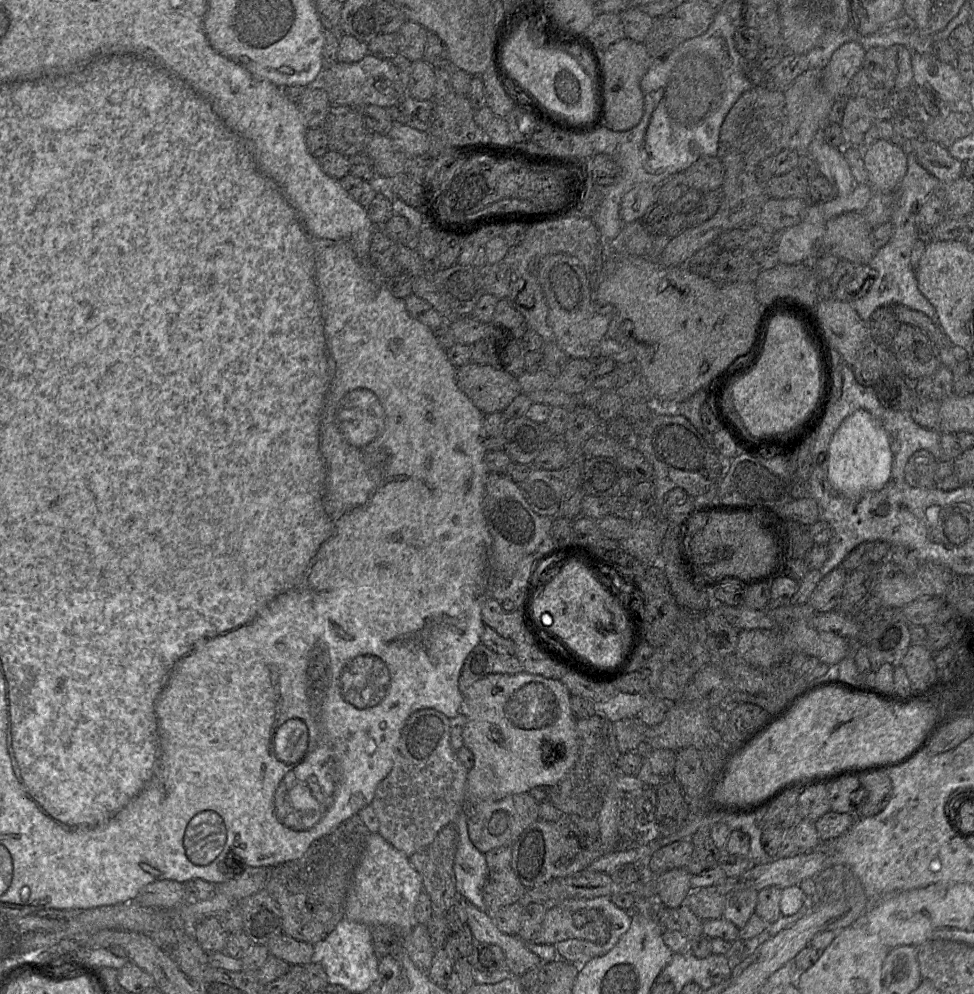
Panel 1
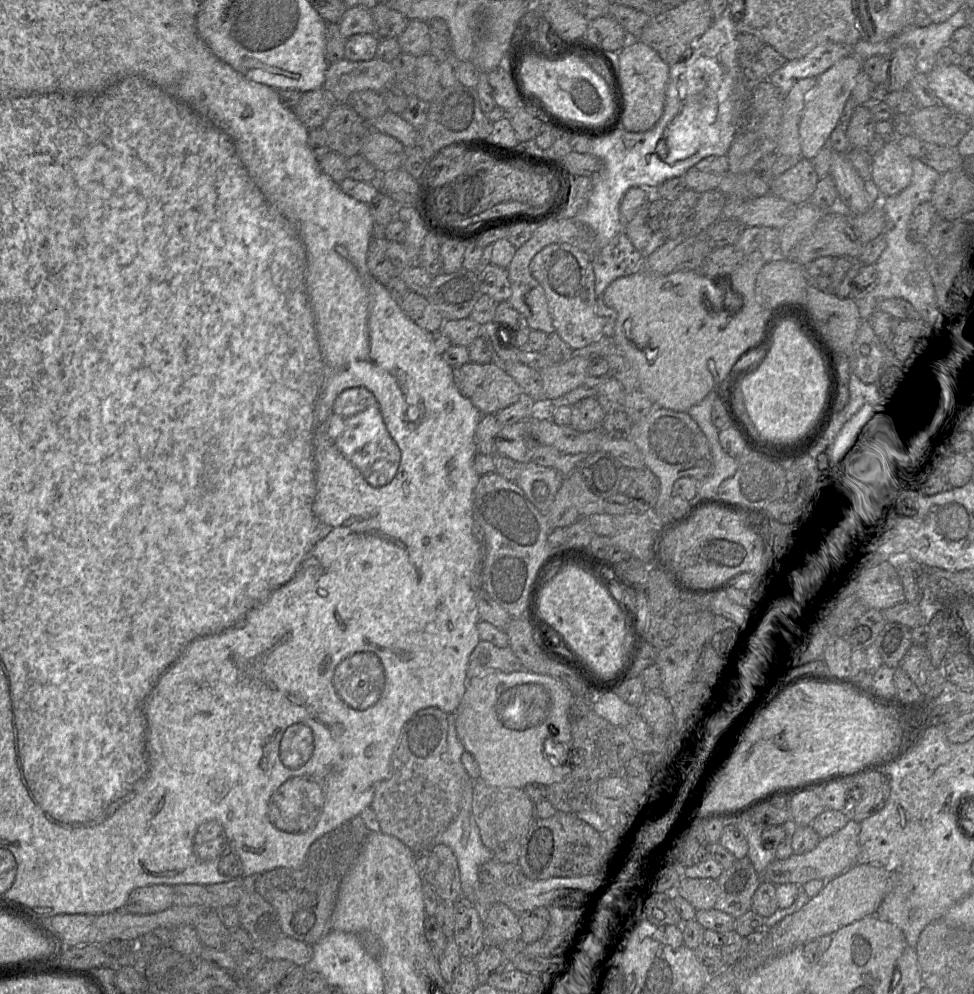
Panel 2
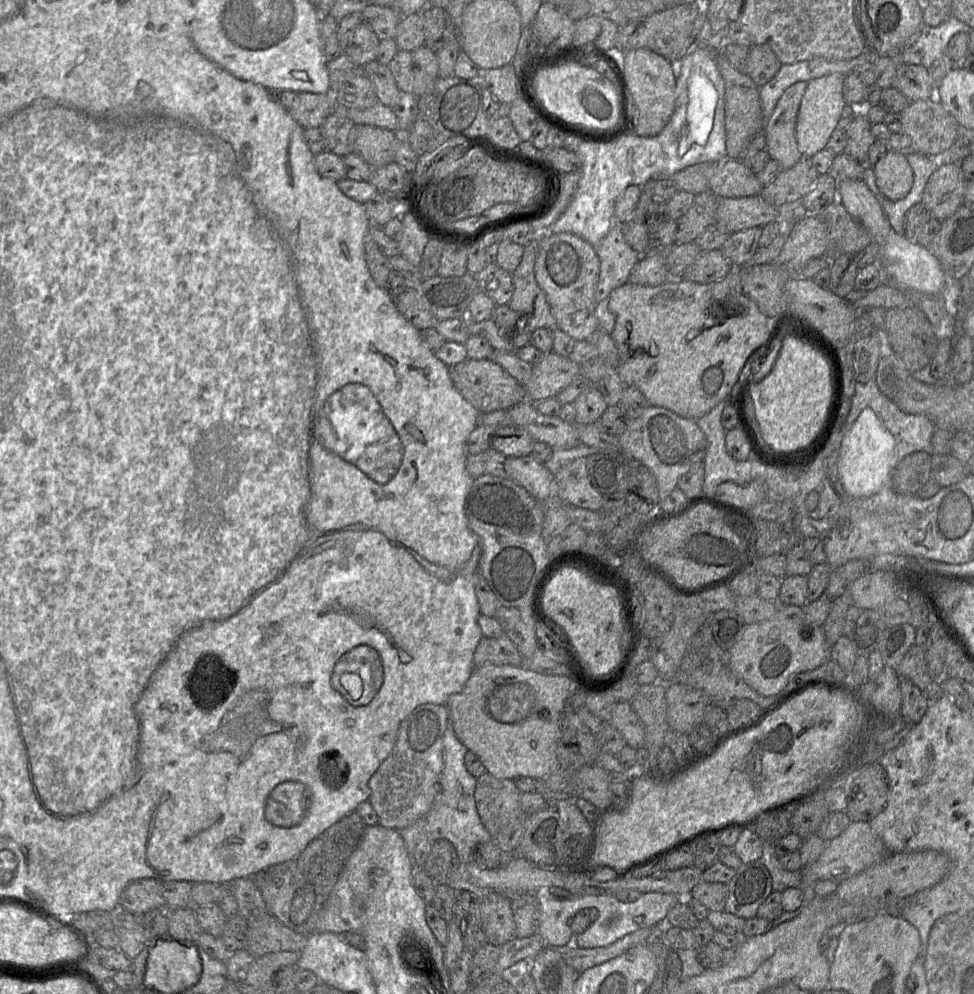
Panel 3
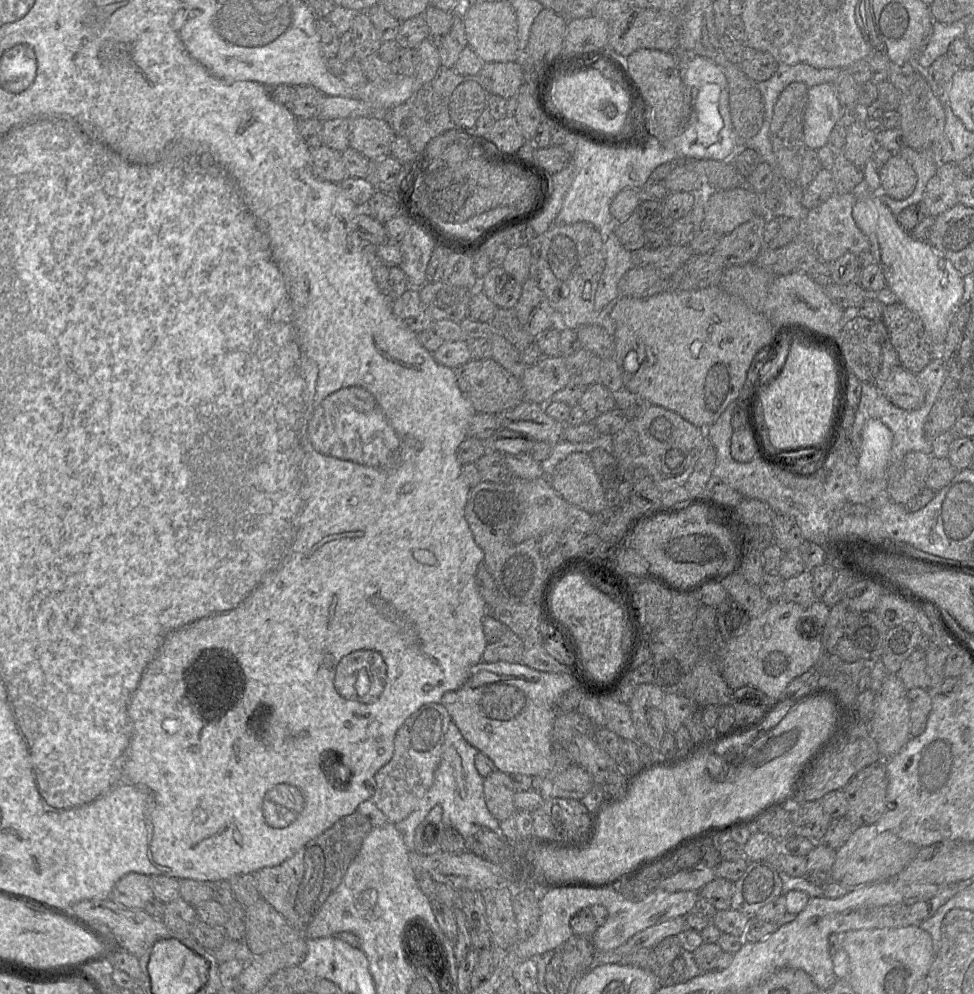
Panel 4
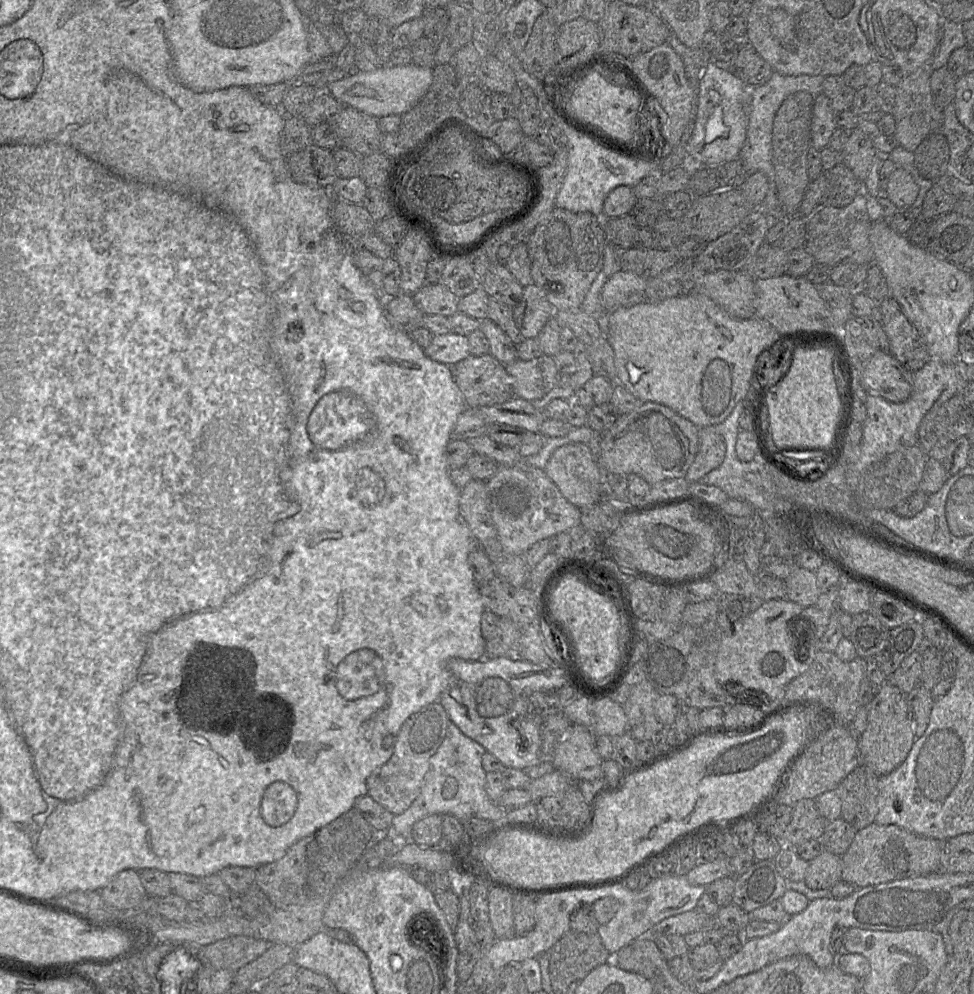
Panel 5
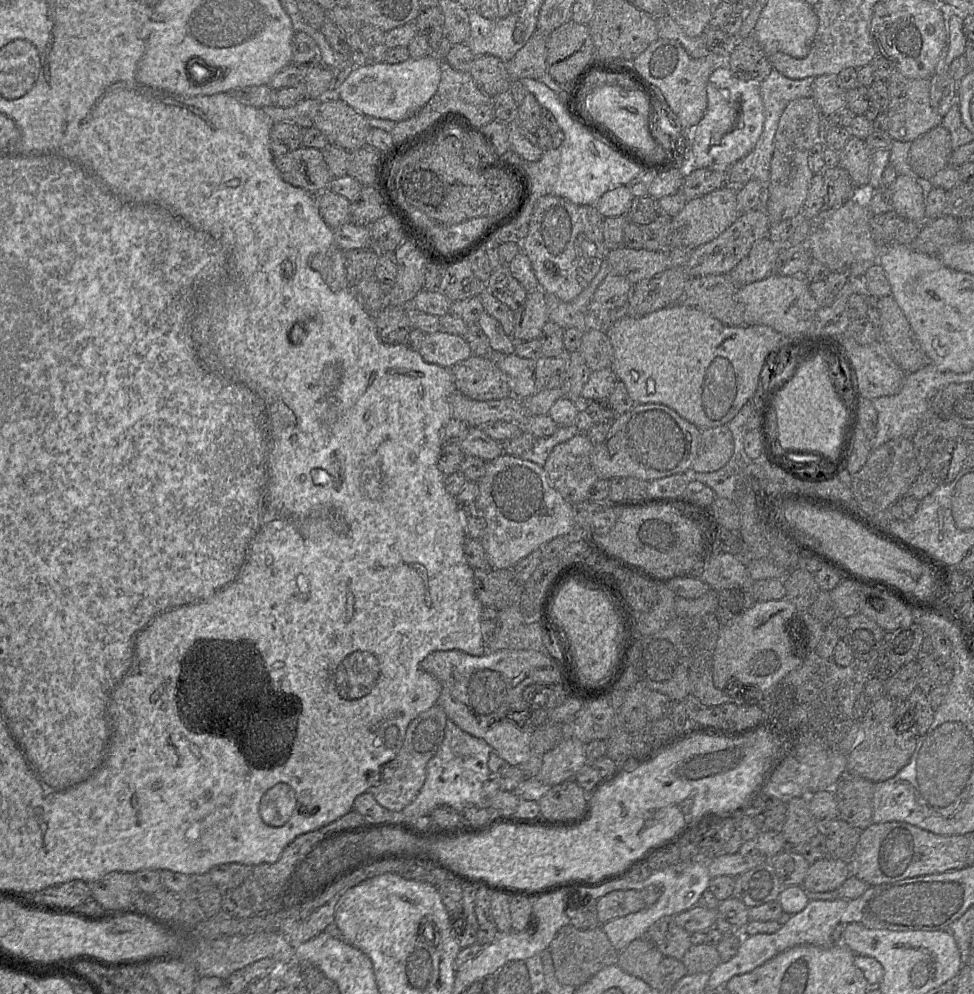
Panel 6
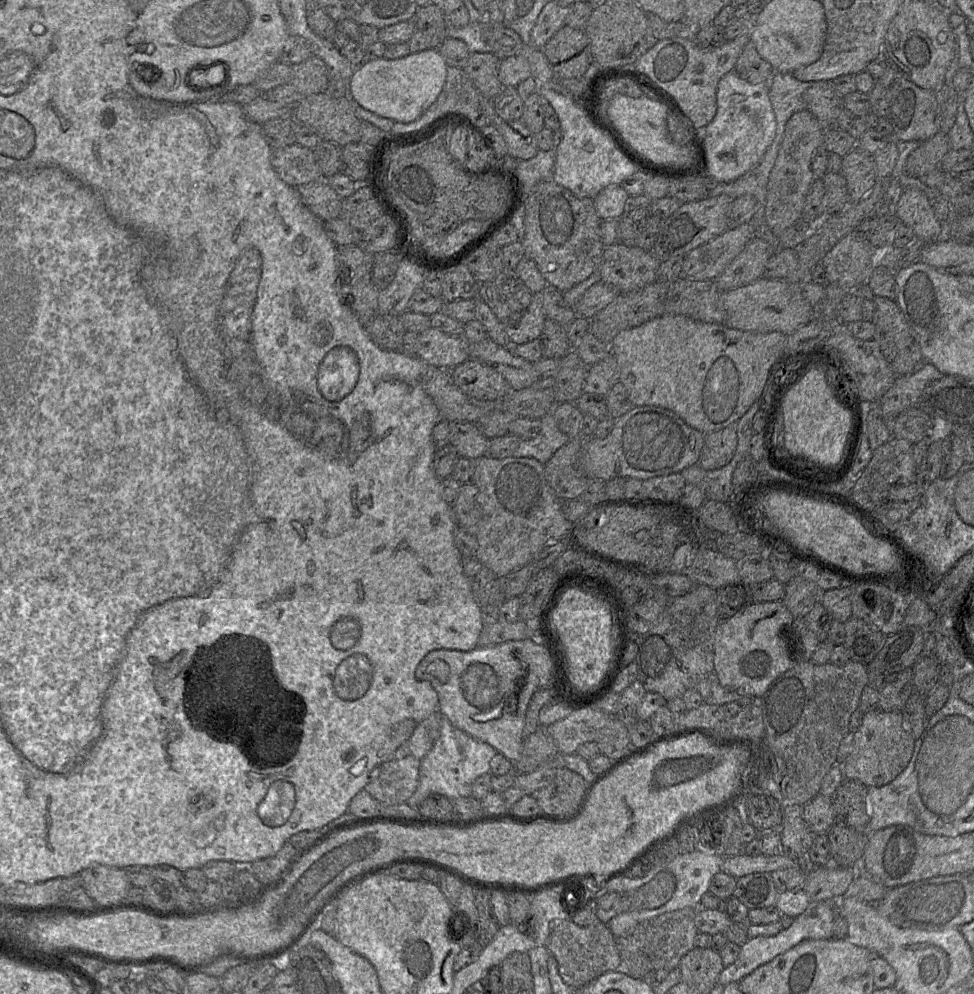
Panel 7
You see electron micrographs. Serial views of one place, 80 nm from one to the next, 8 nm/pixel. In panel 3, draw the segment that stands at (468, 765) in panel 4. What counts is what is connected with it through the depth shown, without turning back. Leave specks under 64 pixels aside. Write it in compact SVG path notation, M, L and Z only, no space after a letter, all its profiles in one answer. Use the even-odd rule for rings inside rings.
M449 715L444 734L444 766L440 777L439 791L433 805L425 816L410 826L398 830L410 856L421 838L446 839L455 847L459 862L467 863L473 860L473 852L477 844L492 839L476 809L474 792L477 778L465 766L464 756L467 751L466 746L457 738L453 721Z

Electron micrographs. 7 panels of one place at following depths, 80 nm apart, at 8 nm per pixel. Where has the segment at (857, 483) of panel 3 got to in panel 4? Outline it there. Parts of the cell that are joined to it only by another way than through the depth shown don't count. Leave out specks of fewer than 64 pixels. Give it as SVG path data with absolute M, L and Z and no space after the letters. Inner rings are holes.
M869 420L862 433L859 469L866 476L883 475L889 464L891 431L879 420Z

